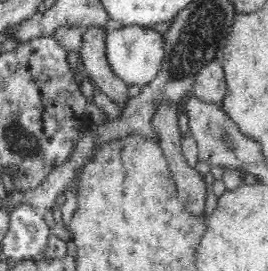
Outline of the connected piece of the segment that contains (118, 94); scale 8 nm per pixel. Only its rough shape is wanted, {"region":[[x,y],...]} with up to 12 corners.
{"region":[[87,28],[79,56],[87,75],[124,109],[128,84],[106,58],[108,29]]}

